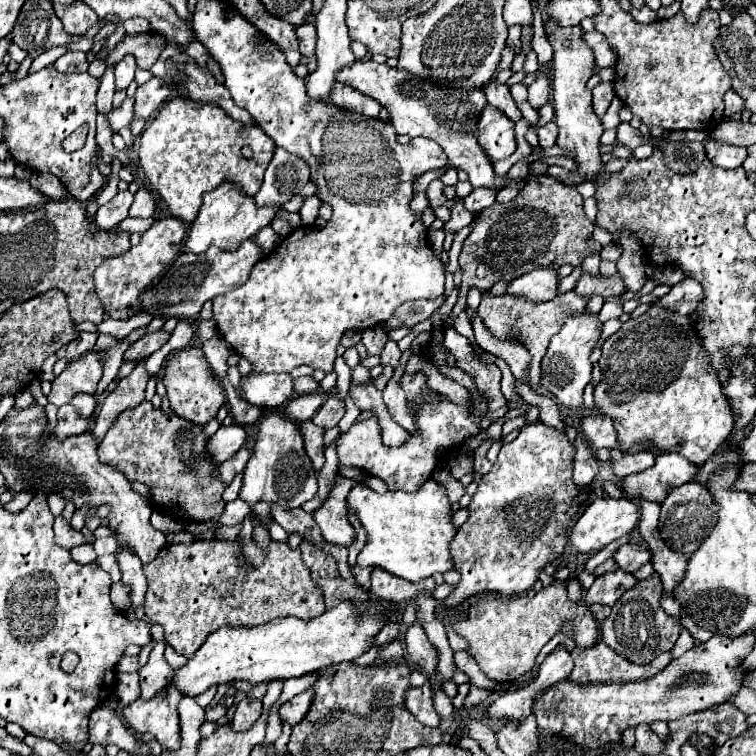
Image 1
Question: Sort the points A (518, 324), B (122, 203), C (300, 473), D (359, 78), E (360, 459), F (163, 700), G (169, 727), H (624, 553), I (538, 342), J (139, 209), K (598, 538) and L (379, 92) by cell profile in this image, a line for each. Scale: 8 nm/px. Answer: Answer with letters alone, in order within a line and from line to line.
A I
B
C
D L
E
F G
H
J
K

